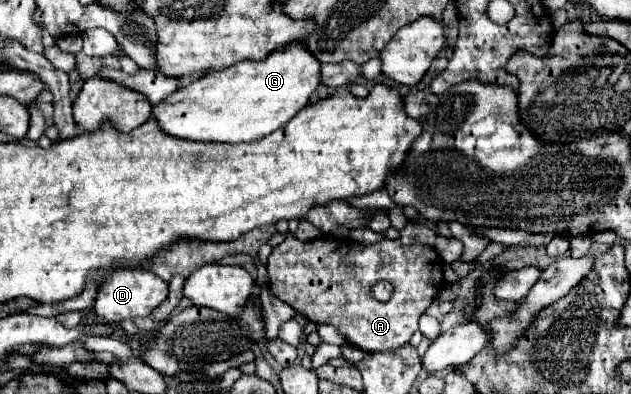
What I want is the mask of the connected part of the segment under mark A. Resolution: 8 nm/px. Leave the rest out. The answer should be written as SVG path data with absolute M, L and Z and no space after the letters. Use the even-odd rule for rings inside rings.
M287 236L283 244L275 246L269 260L267 260L267 276L271 292L303 314L307 320L315 324L333 324L349 344L365 350L365 352L381 352L381 350L395 350L407 344L417 330L419 316L433 304L437 298L439 288L443 288L443 260L435 248L425 244L411 244L403 246L399 240L381 240L377 244L365 246L357 244L355 254L349 252L339 256L339 246L323 246L323 236L311 242L301 242L295 236ZM377 280L389 280L393 284L393 296L387 302L377 302L371 296L371 286Z

